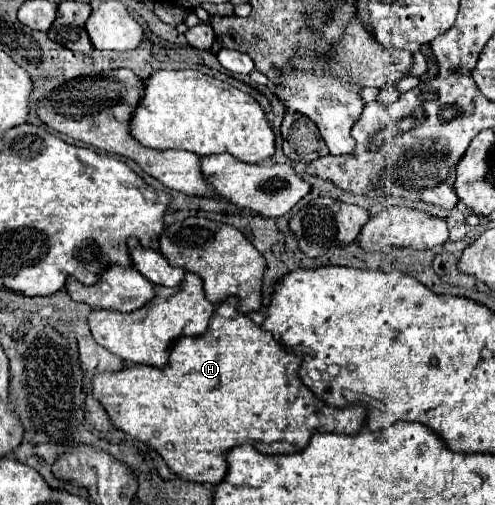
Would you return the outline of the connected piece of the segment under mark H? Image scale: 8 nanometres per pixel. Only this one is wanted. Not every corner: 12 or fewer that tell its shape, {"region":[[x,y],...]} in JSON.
{"region":[[236,301],[164,369],[94,377],[112,423],[188,481],[230,447],[362,431]]}

